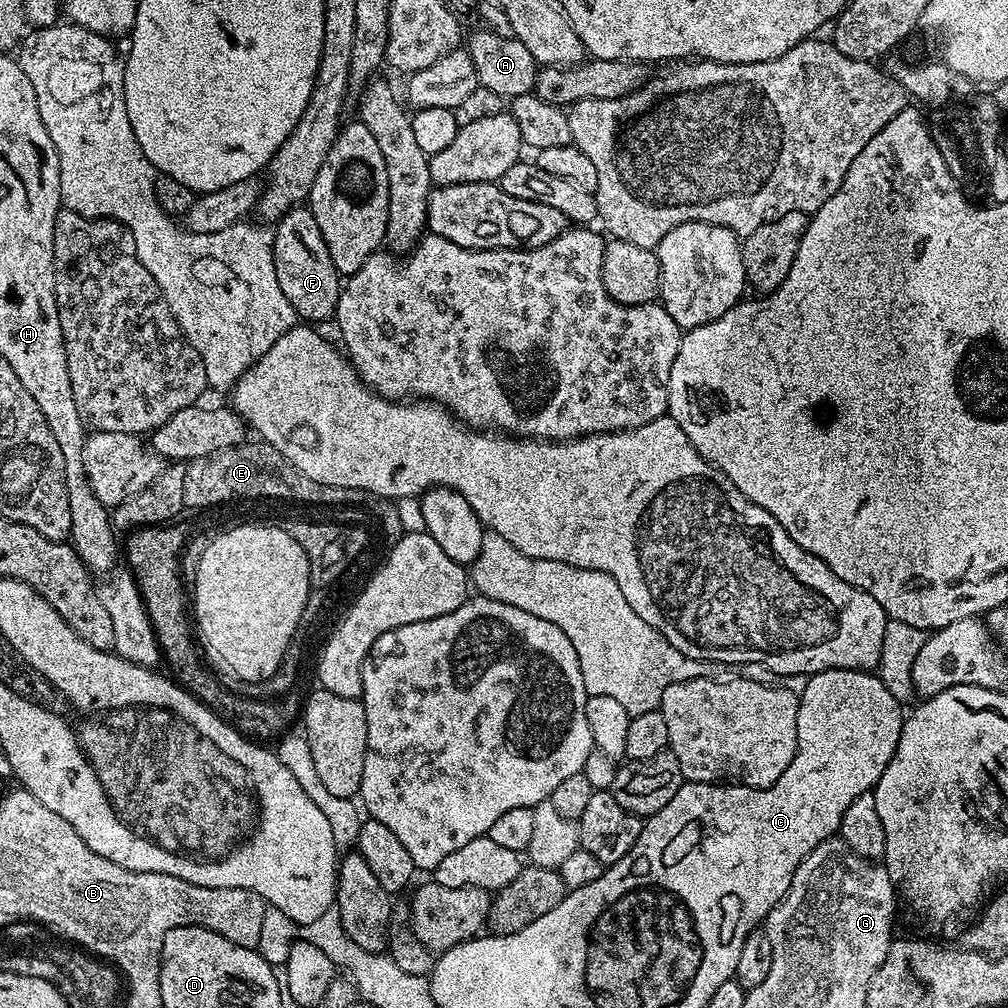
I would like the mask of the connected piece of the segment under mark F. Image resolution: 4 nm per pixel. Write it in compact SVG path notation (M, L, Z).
M293 206L282 219L275 221L274 231L274 270L286 302L294 306L301 321L331 321L336 315L342 277L330 258L330 250L326 250L326 238L322 238L322 230L318 230L311 207Z

